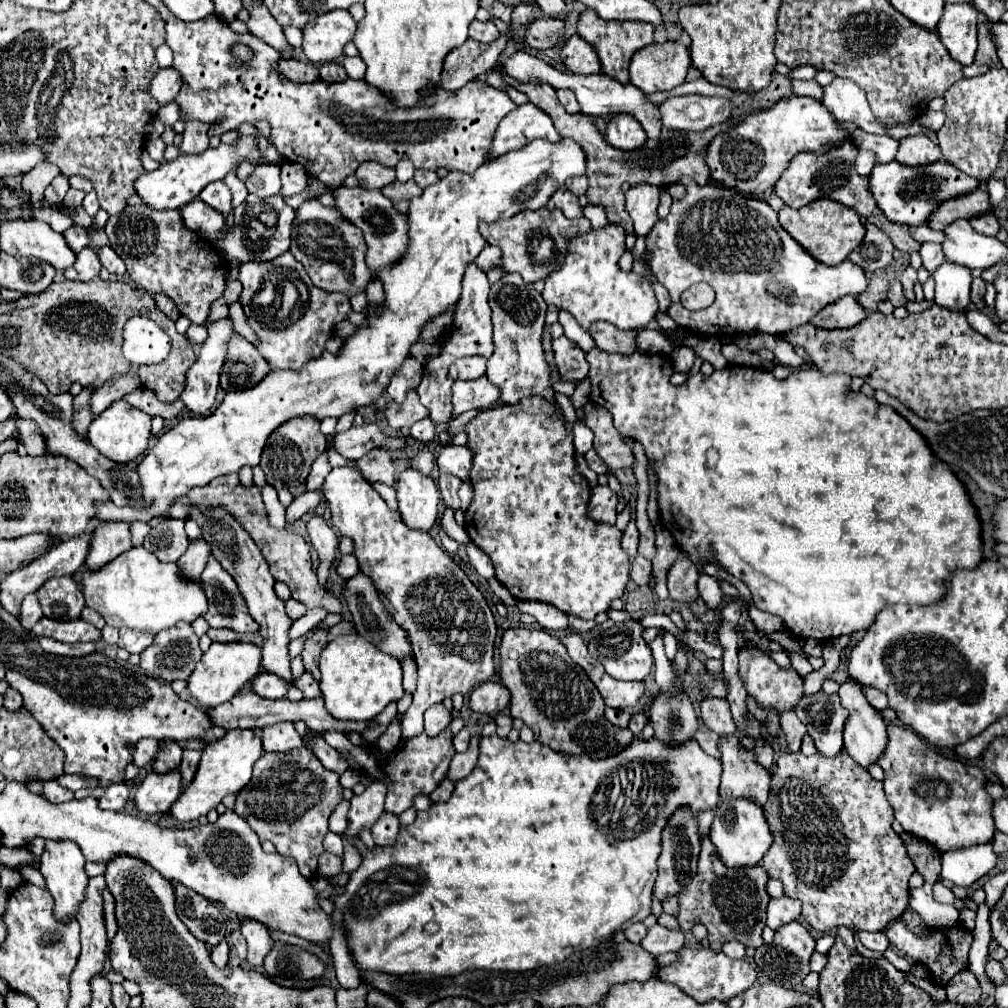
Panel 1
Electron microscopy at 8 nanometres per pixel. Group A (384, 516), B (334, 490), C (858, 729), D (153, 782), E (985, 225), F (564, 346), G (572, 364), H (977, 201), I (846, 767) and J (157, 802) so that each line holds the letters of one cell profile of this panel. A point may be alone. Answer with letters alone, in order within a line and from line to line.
A B
C
D J
E
F G
H
I

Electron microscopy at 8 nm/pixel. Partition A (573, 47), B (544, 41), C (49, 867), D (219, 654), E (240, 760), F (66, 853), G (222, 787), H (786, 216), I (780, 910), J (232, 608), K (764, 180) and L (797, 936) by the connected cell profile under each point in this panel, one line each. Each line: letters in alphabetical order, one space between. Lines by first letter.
A
B
C F
D
E G
H
I
J
K
L

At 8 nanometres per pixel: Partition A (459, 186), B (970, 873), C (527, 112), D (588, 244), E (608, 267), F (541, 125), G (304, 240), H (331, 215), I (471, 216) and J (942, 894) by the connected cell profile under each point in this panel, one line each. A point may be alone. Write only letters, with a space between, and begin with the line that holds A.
A I
B
C F
D E
G H
J

